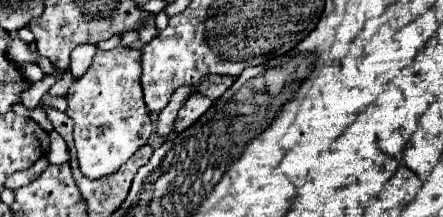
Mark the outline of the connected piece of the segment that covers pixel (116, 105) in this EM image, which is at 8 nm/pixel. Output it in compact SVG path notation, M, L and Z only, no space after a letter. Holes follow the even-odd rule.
M118 46L118 48L114 48L114 50L108 50L108 52L102 52L102 50L98 50L96 52L96 56L94 56L94 60L92 60L92 66L88 68L88 72L82 76L82 78L78 78L72 86L70 86L70 90L68 90L68 110L66 110L66 114L74 120L74 146L76 146L76 154L78 154L78 164L80 164L80 170L82 170L82 174L84 176L108 176L108 174L112 174L112 172L116 172L134 152L136 152L136 148L140 148L140 146L144 146L146 142L148 142L148 136L150 136L150 132L152 132L152 122L150 122L150 112L148 112L148 108L146 108L146 104L144 104L144 100L142 100L142 88L140 88L140 72L142 72L142 68L140 68L140 50L134 50L134 48L124 48L124 46ZM88 72L92 74L92 72L110 72L110 74L100 74L100 76L96 76L96 78L92 78L90 76L90 82L88 82Z

